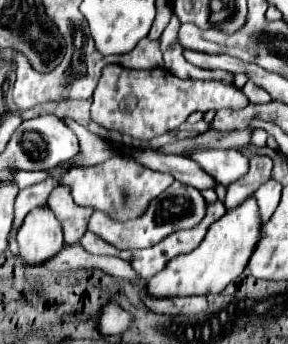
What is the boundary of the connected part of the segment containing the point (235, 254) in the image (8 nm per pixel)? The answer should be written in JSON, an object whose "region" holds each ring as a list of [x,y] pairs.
{"region":[[[249,197],[239,207],[227,211],[221,219],[211,223],[203,243],[183,255],[177,255],[167,263],[163,271],[153,275],[147,283],[147,293],[153,299],[173,299],[175,295],[209,295],[209,293],[221,293],[231,281],[235,281],[243,269],[247,267],[247,261],[261,239],[259,235],[259,213],[257,203],[253,197]]]}

